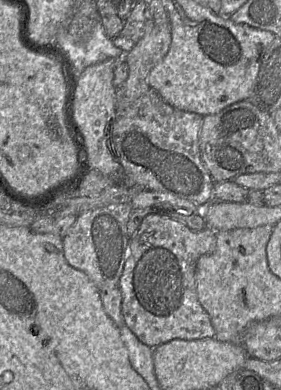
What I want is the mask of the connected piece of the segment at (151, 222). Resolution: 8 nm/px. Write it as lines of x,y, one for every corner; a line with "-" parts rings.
163,211
148,214
143,218
139,228
137,229
135,234
129,239
128,255
123,267
123,272
118,282
118,287
120,288
122,293
121,309
125,324
142,343
154,349
155,347
166,342
169,342
172,339
195,340
202,338
214,338
215,330
211,323
211,318
198,300
196,291
195,270
198,259
205,254
212,253
215,250
215,248
216,248
216,232
209,227
206,227
202,231
193,231
180,221
166,215

